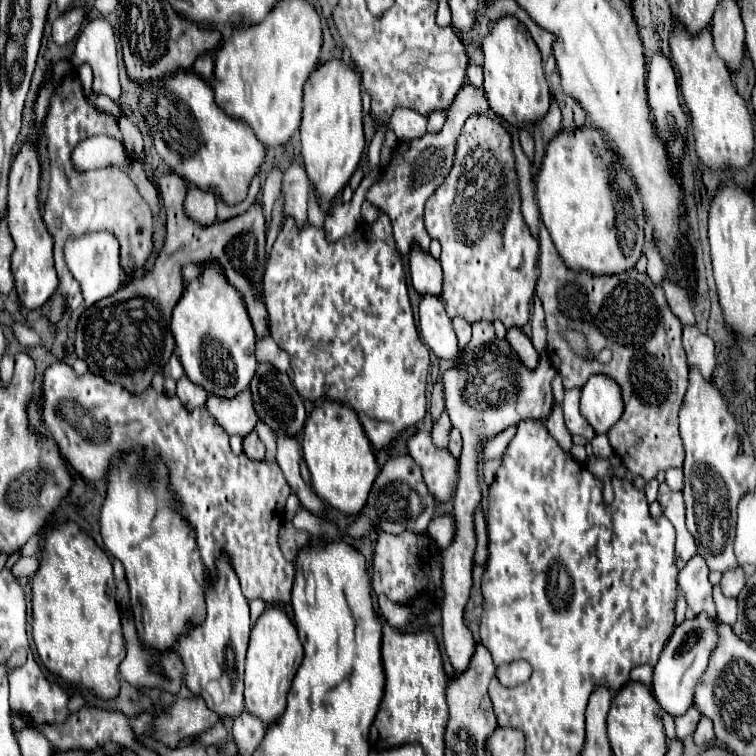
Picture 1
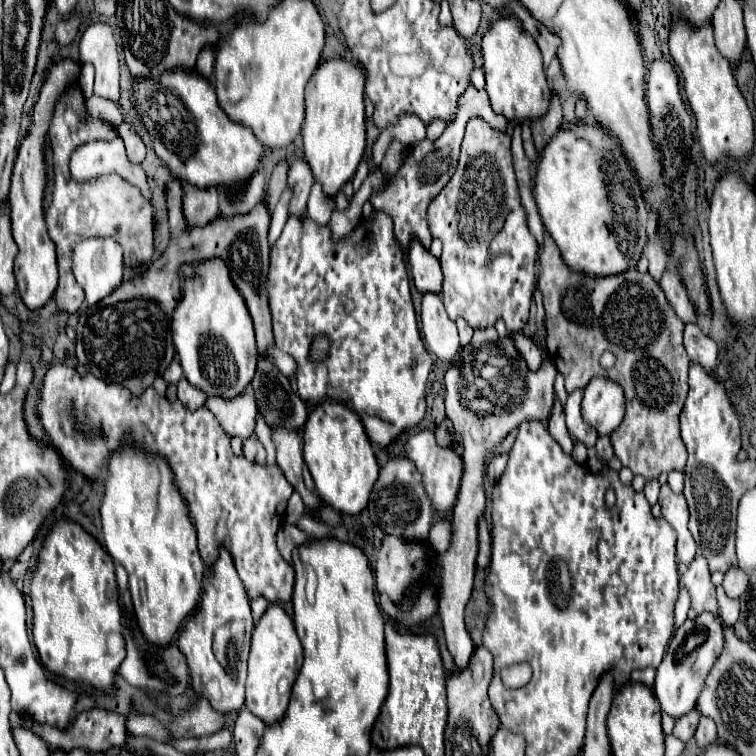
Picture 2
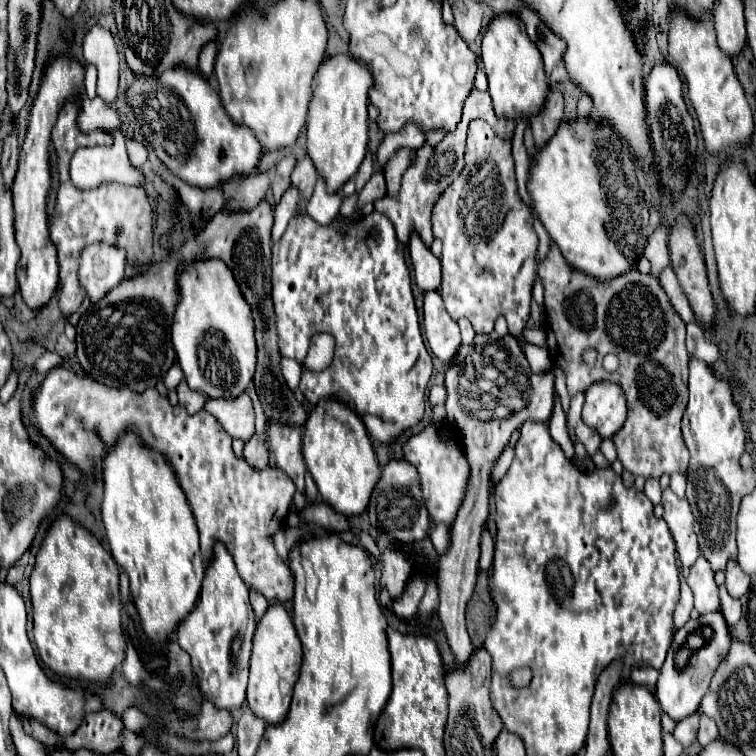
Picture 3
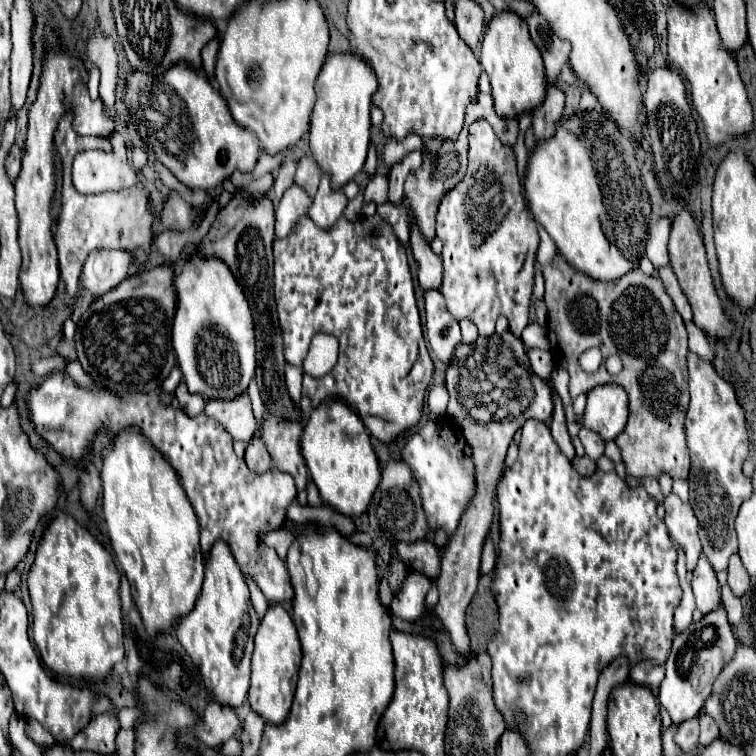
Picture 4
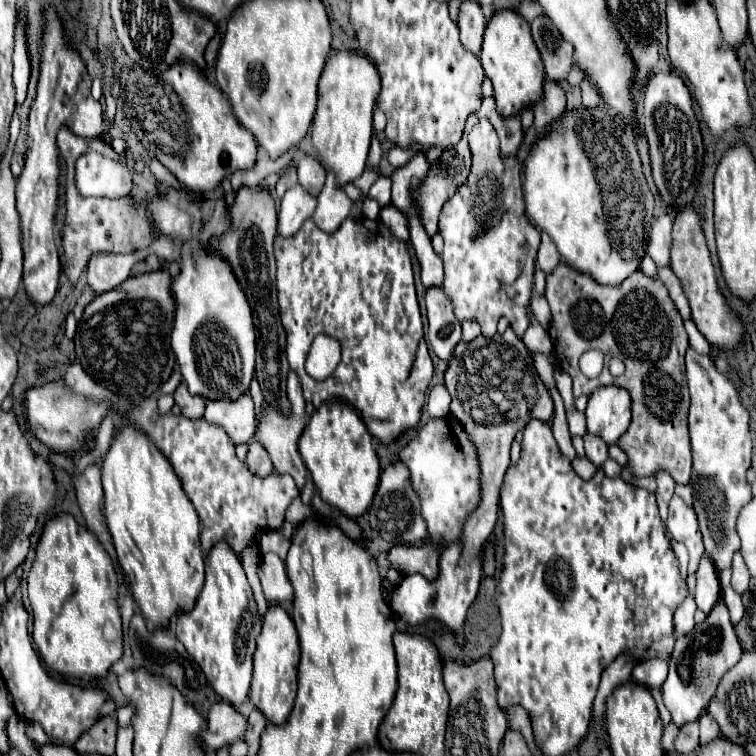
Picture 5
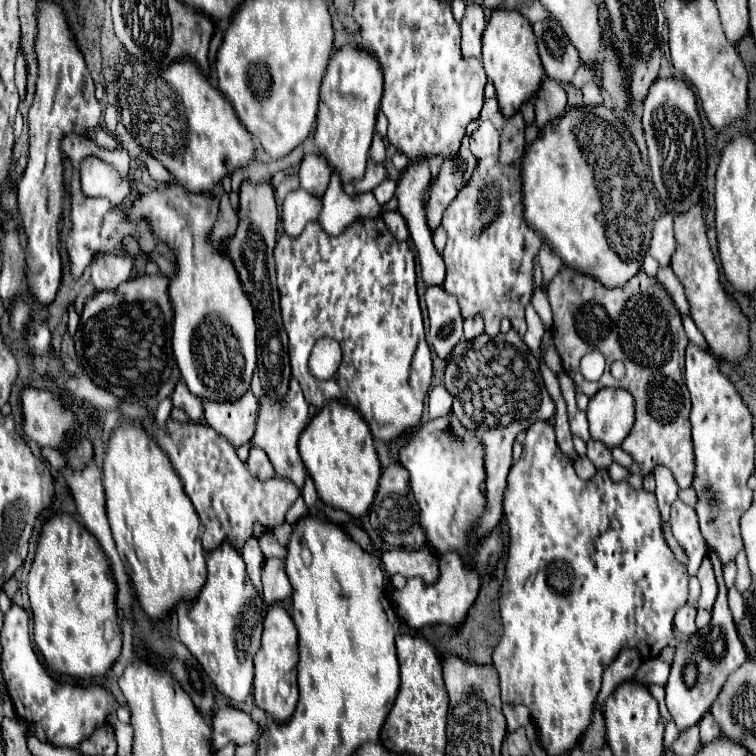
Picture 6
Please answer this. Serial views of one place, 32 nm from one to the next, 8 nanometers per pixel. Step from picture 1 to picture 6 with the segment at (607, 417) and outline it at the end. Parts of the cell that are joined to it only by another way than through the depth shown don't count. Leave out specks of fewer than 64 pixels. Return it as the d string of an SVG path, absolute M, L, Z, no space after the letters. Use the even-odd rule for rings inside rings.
M604 388L598 390L588 404L590 436L600 440L606 448L616 448L636 422L636 408L632 394L626 390Z

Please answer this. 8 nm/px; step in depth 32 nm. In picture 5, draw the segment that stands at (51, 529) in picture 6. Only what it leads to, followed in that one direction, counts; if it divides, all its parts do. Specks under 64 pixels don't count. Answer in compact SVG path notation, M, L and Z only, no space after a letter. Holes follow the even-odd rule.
M61 513L46 522L36 548L34 564L28 572L28 596L32 604L32 616L34 616L32 638L50 670L66 676L78 676L78 678L86 674L92 678L102 678L106 676L110 666L116 660L120 660L122 638L120 636L116 640L104 638L106 622L110 622L114 628L122 628L120 612L118 612L118 578L112 560L102 548L102 544L98 542L98 538L86 526L80 526L74 520L74 516Z

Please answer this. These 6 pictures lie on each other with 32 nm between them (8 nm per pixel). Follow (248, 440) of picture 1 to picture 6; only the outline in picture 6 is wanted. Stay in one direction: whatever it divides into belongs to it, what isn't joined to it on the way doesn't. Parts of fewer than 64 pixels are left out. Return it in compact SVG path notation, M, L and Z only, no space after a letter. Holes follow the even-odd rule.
M254 446L250 448L248 470L250 470L252 476L256 476L258 480L270 480L270 478L274 478L274 468L272 468L268 456L264 454L264 450L254 448Z

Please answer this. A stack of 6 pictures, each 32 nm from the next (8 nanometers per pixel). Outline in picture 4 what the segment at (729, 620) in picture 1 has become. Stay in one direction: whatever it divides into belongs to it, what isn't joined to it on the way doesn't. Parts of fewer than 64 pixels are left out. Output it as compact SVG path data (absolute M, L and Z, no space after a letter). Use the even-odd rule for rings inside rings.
M722 586L722 604L728 612L728 620L732 626L736 626L742 618L742 602L738 596L732 594L732 590L728 586Z

